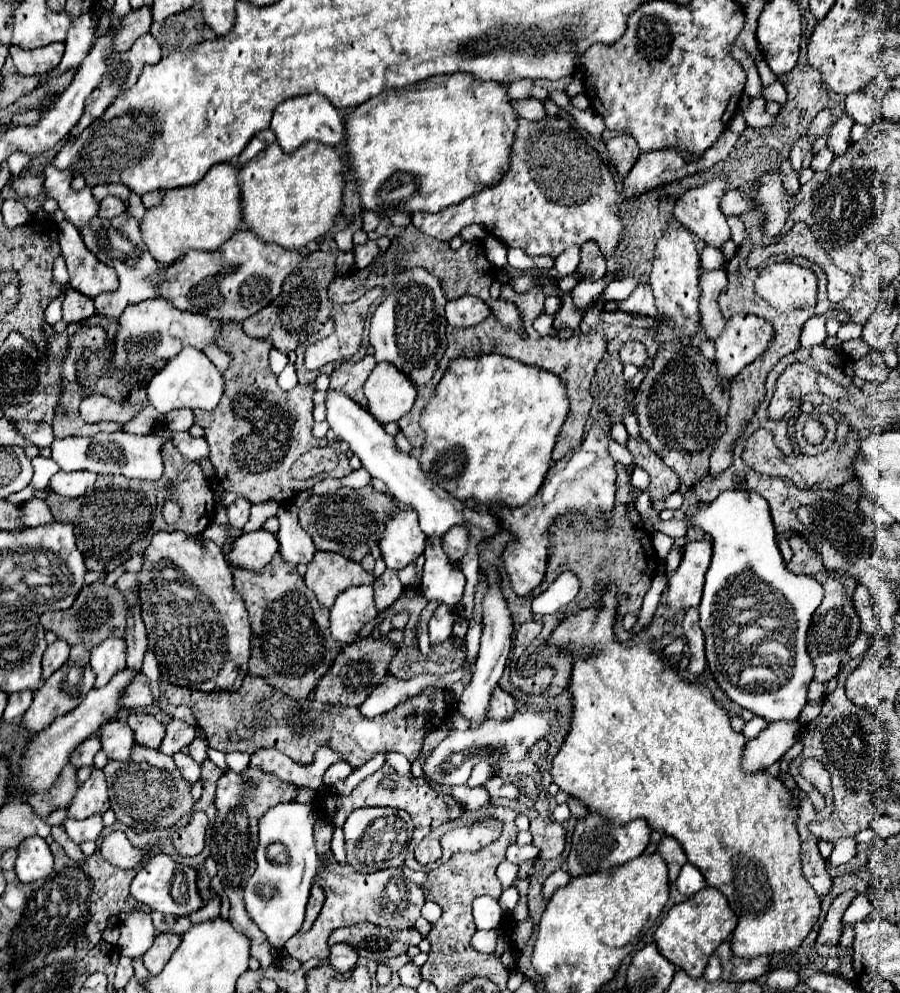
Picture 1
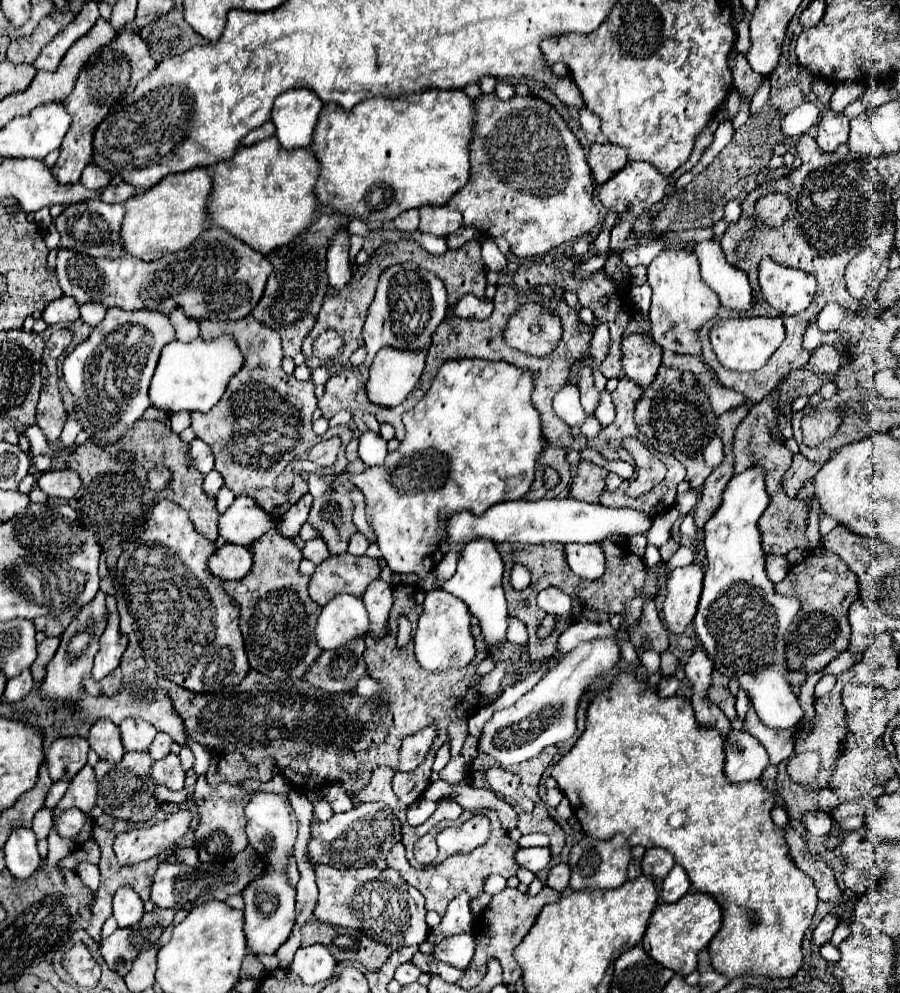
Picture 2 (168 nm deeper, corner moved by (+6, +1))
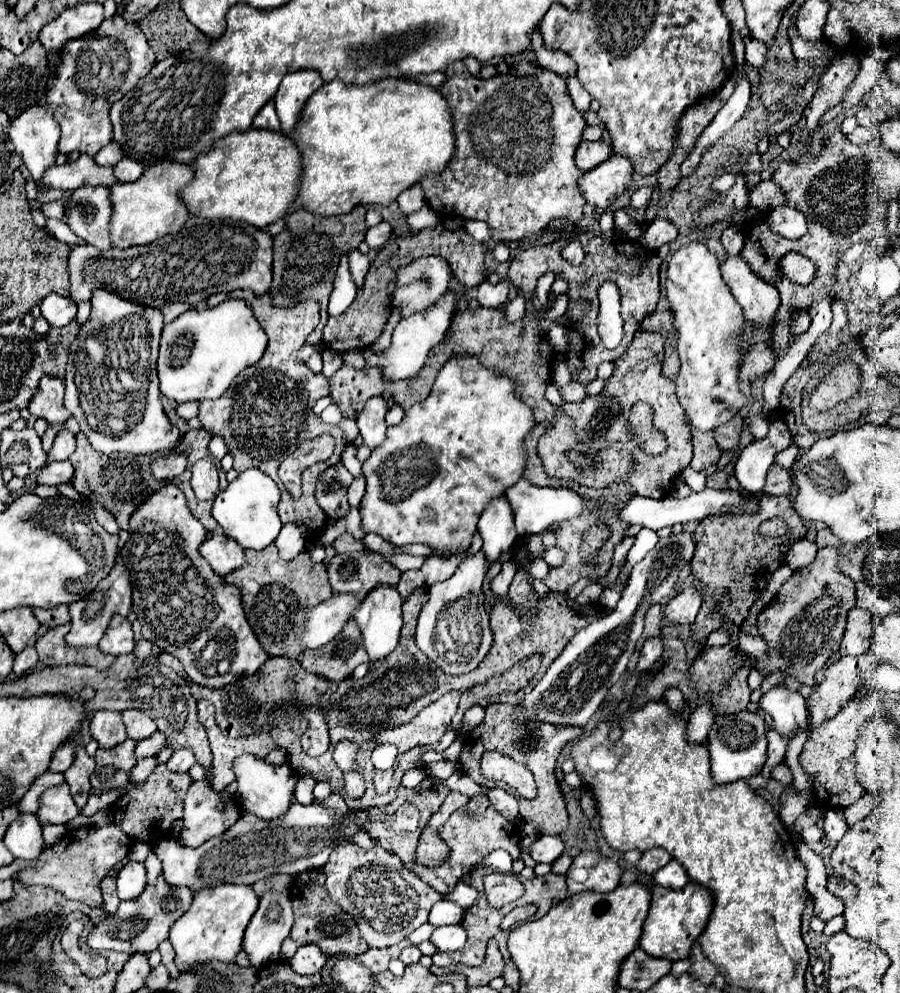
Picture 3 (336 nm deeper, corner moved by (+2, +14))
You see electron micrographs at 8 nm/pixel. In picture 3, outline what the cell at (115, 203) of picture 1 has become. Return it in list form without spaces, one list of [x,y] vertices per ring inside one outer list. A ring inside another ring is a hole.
[[[124,157],[114,167],[114,175],[118,181],[136,181],[142,173],[144,173],[144,165],[140,165],[138,161],[132,161],[130,157]]]

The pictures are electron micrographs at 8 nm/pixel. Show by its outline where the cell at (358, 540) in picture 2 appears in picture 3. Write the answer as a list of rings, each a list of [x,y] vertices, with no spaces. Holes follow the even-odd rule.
[[[354,477],[352,485],[348,487],[348,503],[350,503],[352,507],[358,507],[360,499],[362,499],[362,495],[364,495],[364,487],[366,487],[364,477]]]

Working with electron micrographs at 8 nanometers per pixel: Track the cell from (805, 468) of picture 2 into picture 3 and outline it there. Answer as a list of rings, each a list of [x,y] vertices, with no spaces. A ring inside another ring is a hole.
[[[772,465],[772,469],[768,471],[768,477],[766,477],[764,495],[780,497],[780,495],[790,495],[790,491],[792,491],[790,473],[784,467],[780,467],[780,465]]]

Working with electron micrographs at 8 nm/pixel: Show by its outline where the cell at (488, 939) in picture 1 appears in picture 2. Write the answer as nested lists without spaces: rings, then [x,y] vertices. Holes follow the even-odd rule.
[[[464,932],[464,934],[456,934],[450,938],[444,938],[436,950],[434,956],[450,966],[456,968],[466,968],[474,956],[476,950],[476,938],[472,938],[472,932]]]

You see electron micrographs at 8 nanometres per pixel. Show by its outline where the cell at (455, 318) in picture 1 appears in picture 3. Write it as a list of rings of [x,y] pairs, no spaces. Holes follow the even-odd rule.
[[[484,281],[478,287],[478,301],[482,307],[502,307],[508,299],[508,283],[500,281],[492,285],[490,281]]]

